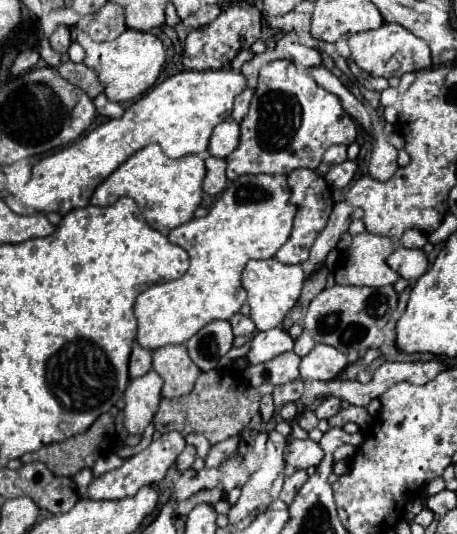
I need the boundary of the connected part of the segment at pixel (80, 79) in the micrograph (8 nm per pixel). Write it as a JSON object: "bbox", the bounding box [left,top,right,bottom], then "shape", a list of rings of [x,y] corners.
{"bbox":[61,60,103,98],"shape":[[[71,60],[63,62],[61,64],[61,76],[65,80],[69,80],[71,84],[75,84],[77,88],[81,88],[83,92],[87,92],[87,96],[91,96],[91,98],[103,94],[103,86],[99,84],[99,78],[85,64],[75,64]]]}

